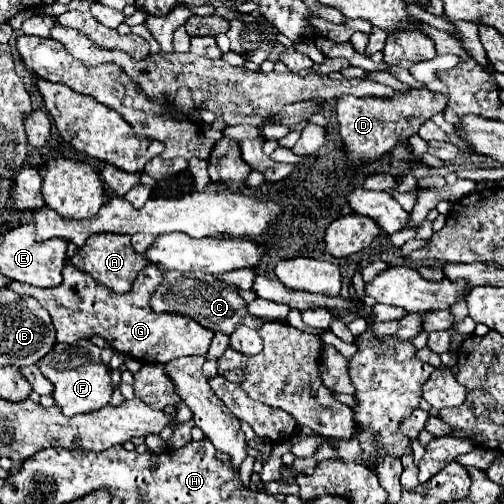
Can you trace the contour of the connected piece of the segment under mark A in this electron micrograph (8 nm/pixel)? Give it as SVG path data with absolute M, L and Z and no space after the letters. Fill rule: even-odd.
M96 233L74 253L74 257L68 263L74 265L76 269L80 269L82 273L92 275L106 289L110 289L114 293L128 293L132 289L136 275L148 265L148 259L132 249L128 235Z

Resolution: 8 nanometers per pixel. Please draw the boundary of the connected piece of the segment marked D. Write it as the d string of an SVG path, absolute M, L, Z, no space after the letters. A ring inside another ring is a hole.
M410 87L408 91L396 91L392 97L354 97L342 95L336 105L340 135L348 149L348 161L370 161L378 159L400 141L406 141L410 135L418 133L432 115L440 111L440 93L428 89Z

